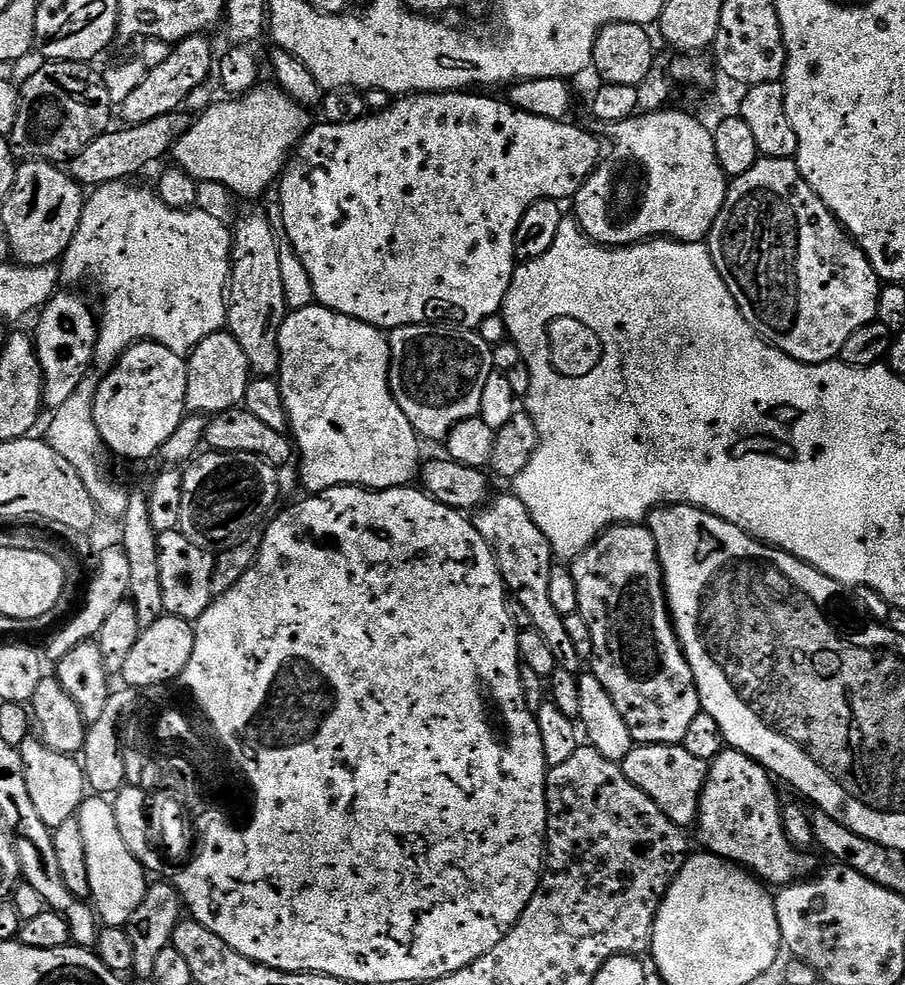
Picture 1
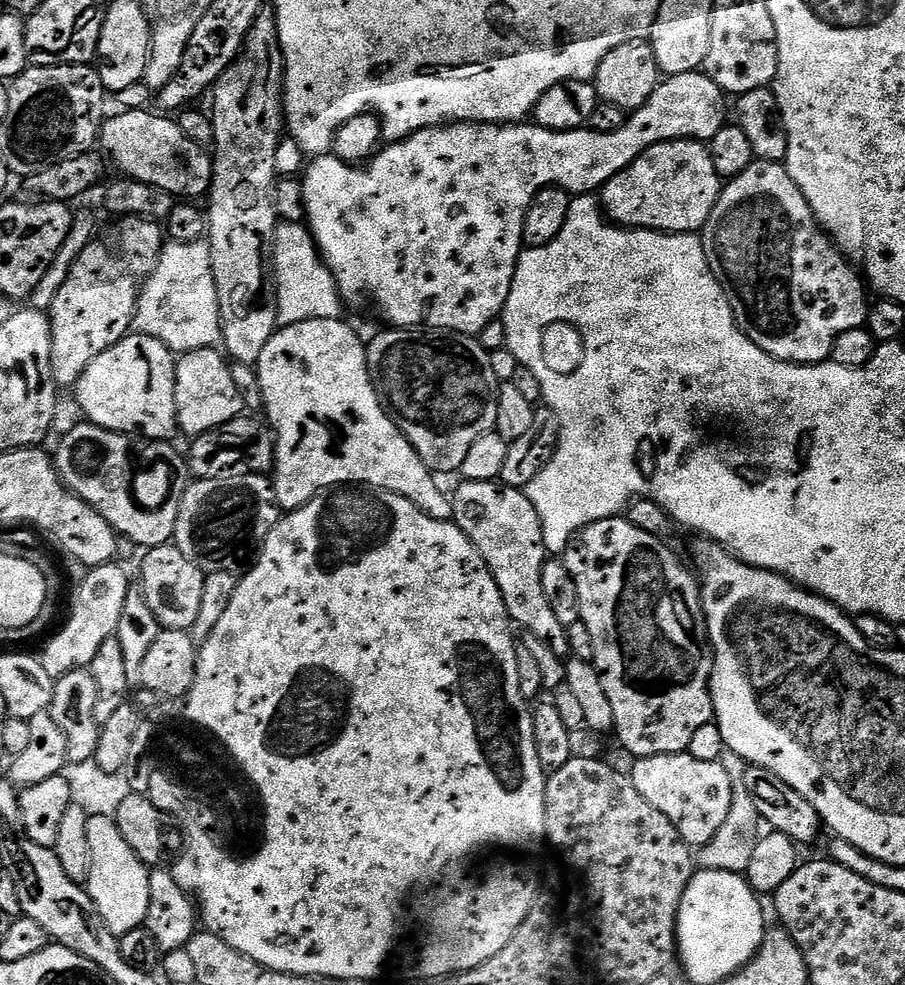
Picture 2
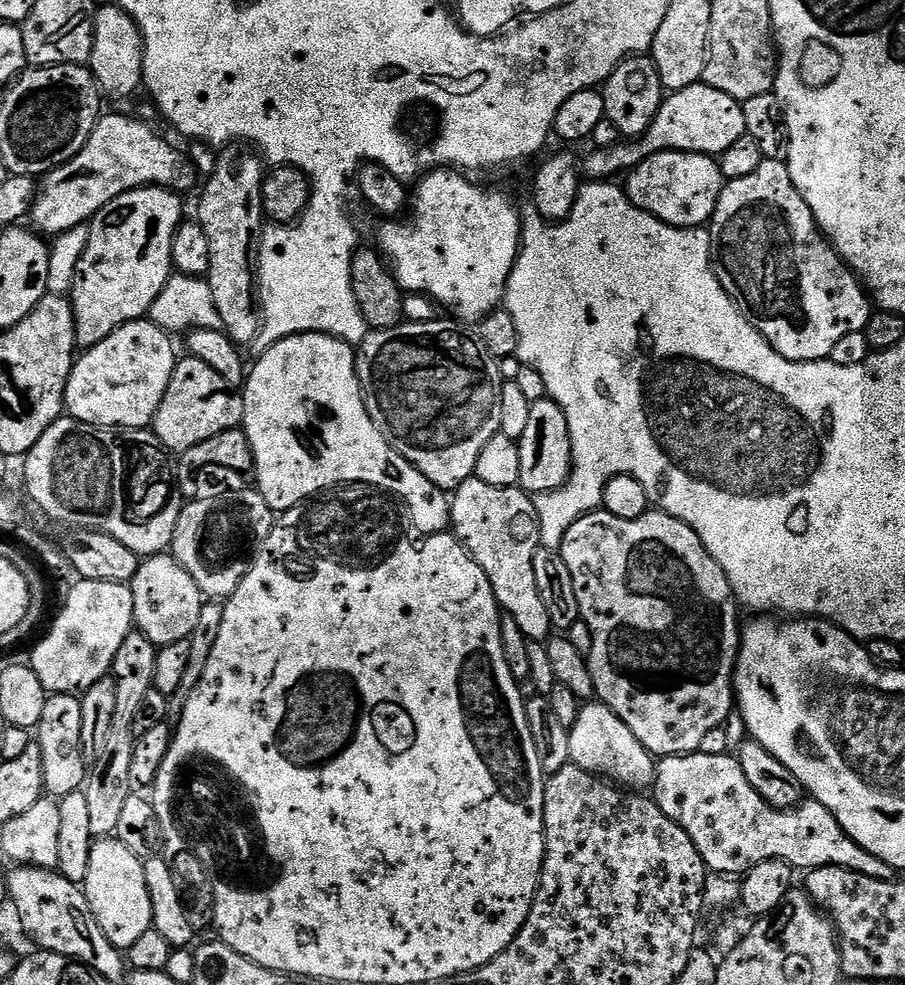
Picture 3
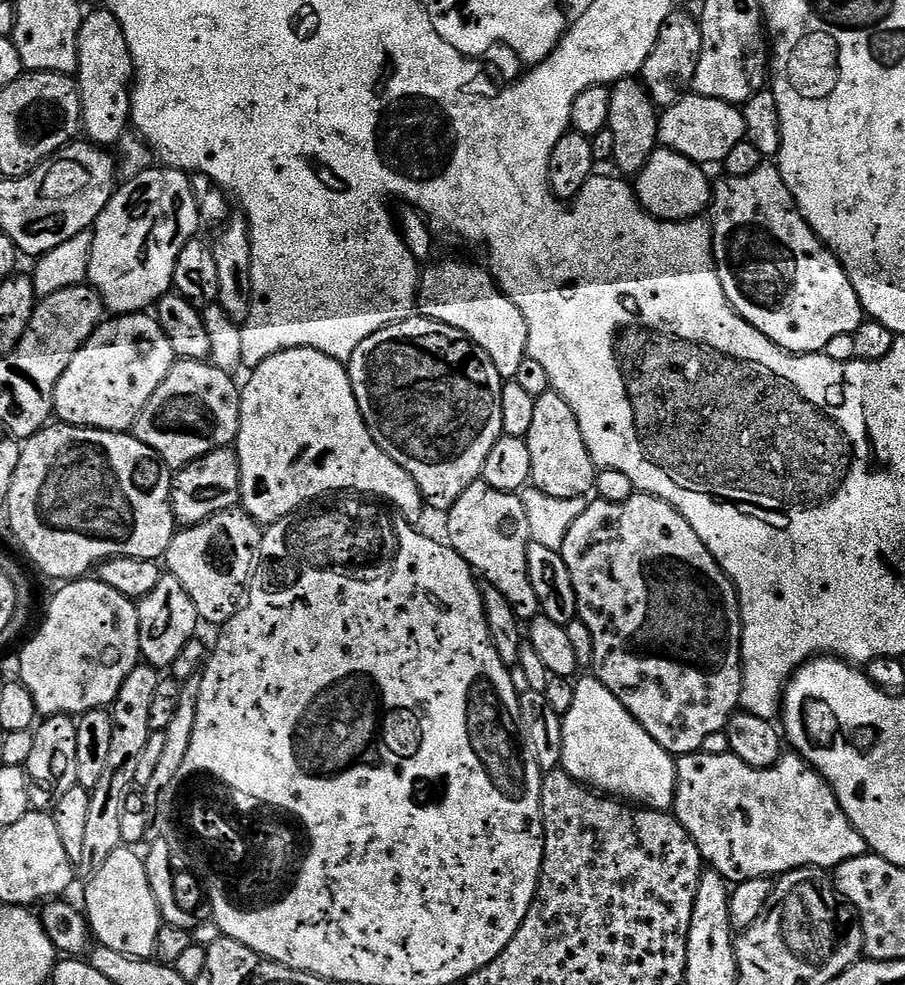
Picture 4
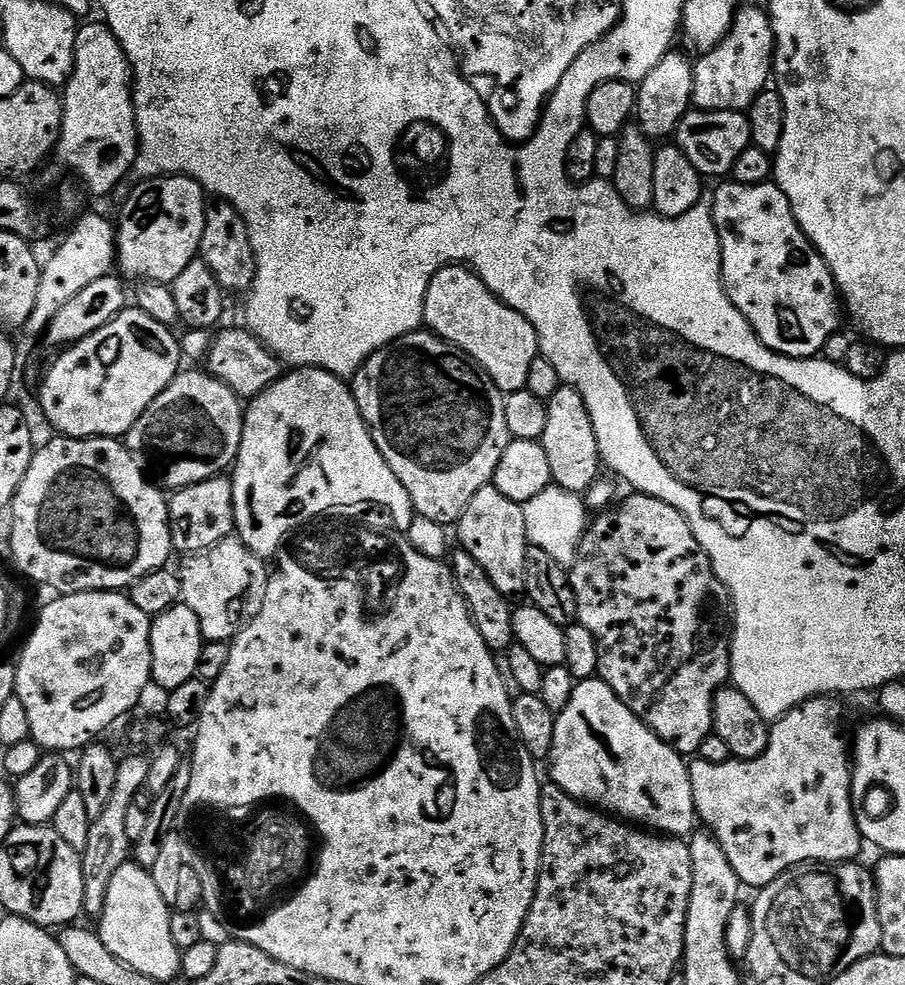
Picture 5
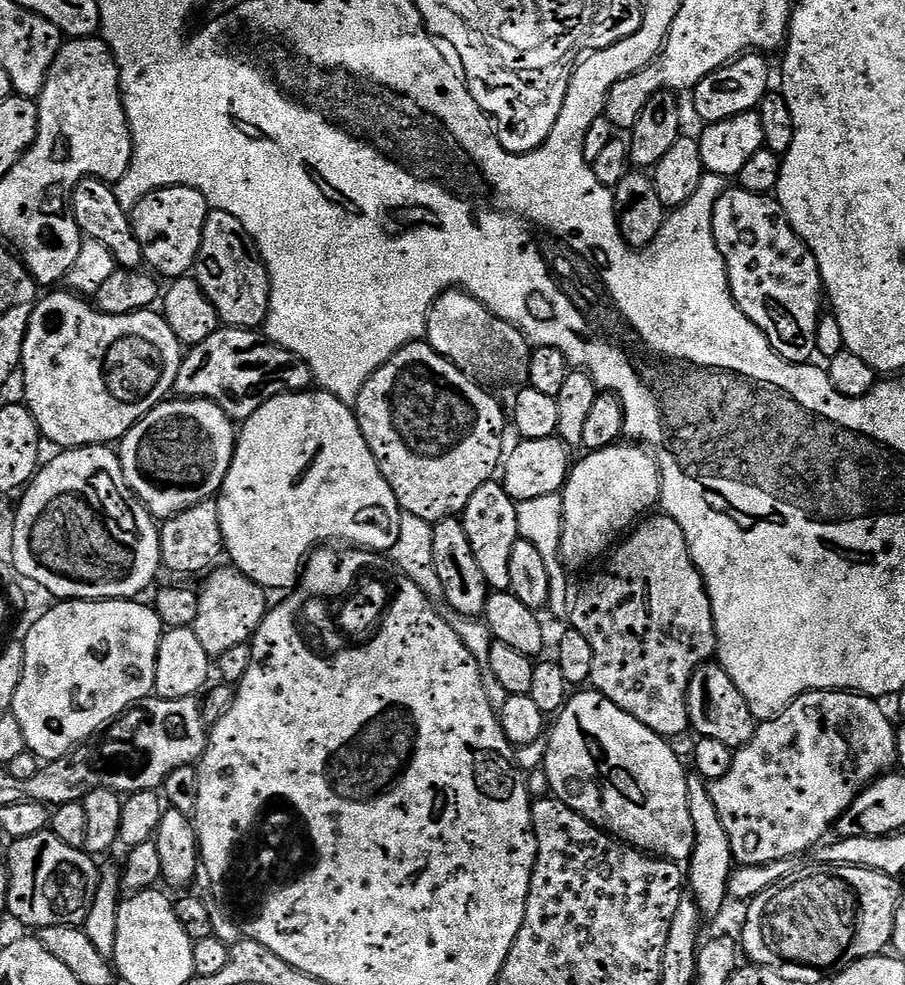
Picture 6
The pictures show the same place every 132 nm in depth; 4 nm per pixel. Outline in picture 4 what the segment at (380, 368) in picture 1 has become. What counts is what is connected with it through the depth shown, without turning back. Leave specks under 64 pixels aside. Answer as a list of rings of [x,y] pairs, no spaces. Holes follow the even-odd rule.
[[[295,348],[294,350],[279,352],[278,355],[271,356],[266,362],[262,362],[256,368],[251,369],[249,376],[252,377],[245,384],[242,384],[240,393],[240,429],[236,435],[234,451],[240,463],[240,504],[243,511],[256,519],[257,524],[269,526],[282,518],[291,516],[293,512],[301,511],[309,502],[319,501],[333,486],[346,488],[349,486],[370,486],[376,492],[391,494],[392,500],[397,500],[404,507],[408,520],[419,521],[419,516],[426,512],[424,496],[418,490],[414,478],[410,478],[410,474],[406,474],[406,470],[402,470],[402,466],[398,466],[398,462],[394,462],[394,458],[390,458],[381,450],[378,442],[374,442],[374,438],[362,418],[362,410],[358,410],[358,402],[354,398],[354,386],[348,377],[347,367],[341,361],[330,358],[318,350]]]

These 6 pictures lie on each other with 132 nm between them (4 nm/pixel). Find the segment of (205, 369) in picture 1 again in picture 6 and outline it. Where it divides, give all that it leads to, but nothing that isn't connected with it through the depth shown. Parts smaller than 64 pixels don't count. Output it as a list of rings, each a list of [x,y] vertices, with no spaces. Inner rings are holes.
[[[165,398],[158,406],[154,406],[139,422],[132,427],[131,430],[124,435],[124,439],[119,441],[118,455],[120,465],[126,474],[126,482],[134,490],[136,497],[143,502],[146,510],[157,521],[163,522],[174,518],[178,514],[182,514],[186,510],[190,510],[196,504],[200,504],[203,500],[211,500],[219,493],[220,487],[224,485],[226,474],[230,470],[230,462],[232,455],[236,449],[236,438],[238,435],[237,425],[222,410],[222,406],[218,406],[209,400],[194,400],[191,398]]]

